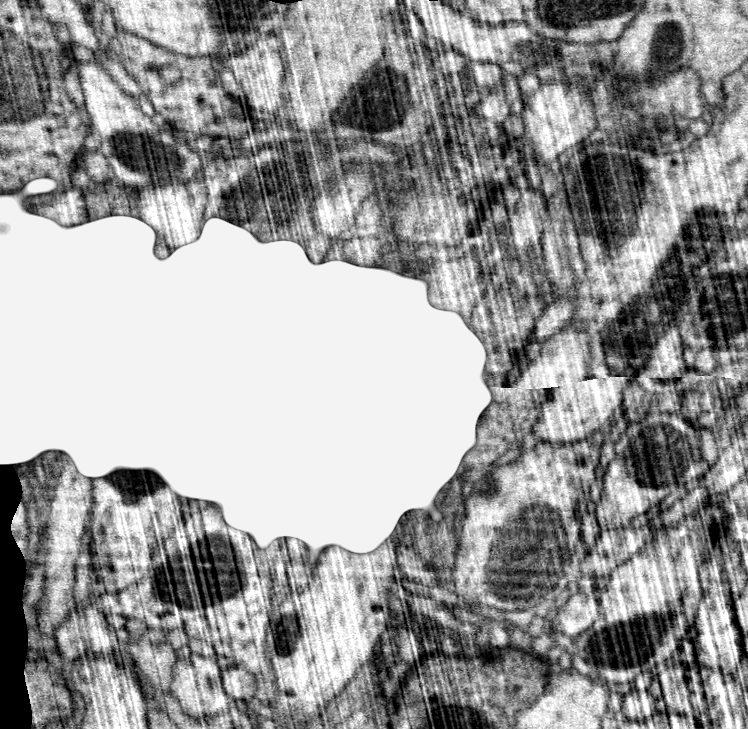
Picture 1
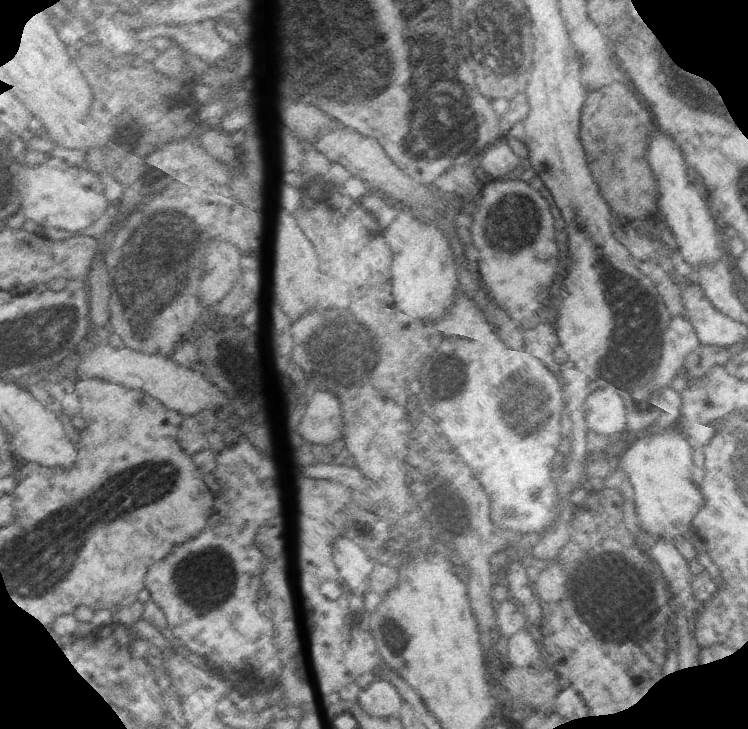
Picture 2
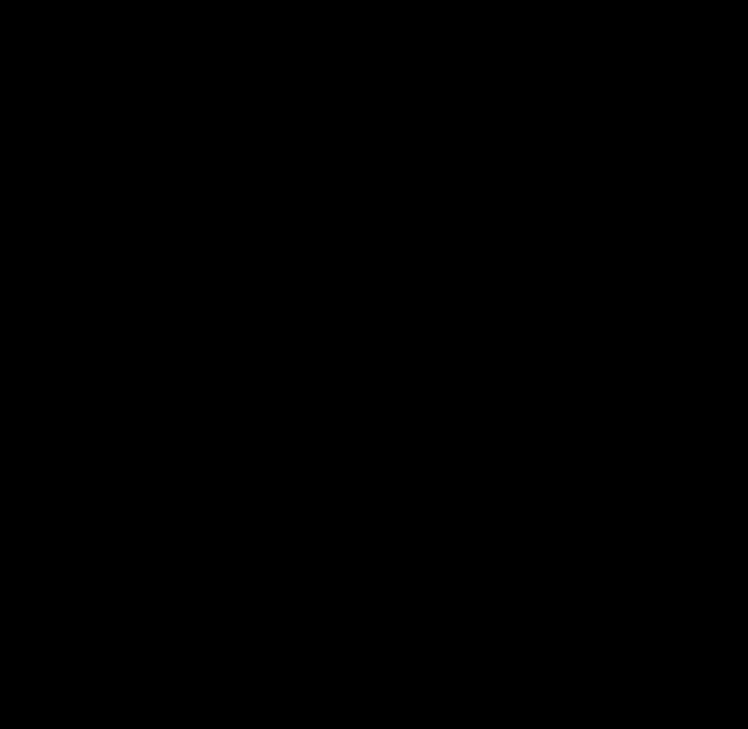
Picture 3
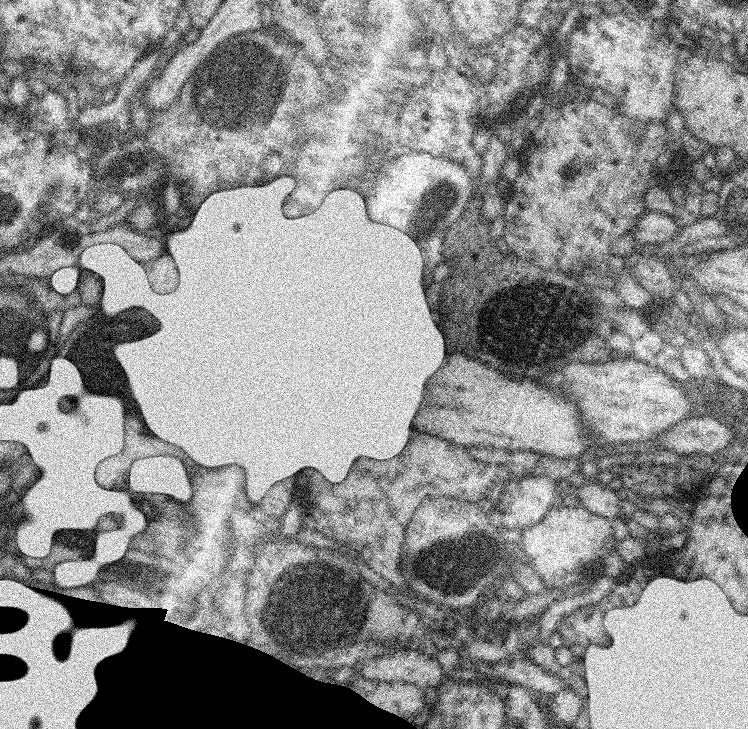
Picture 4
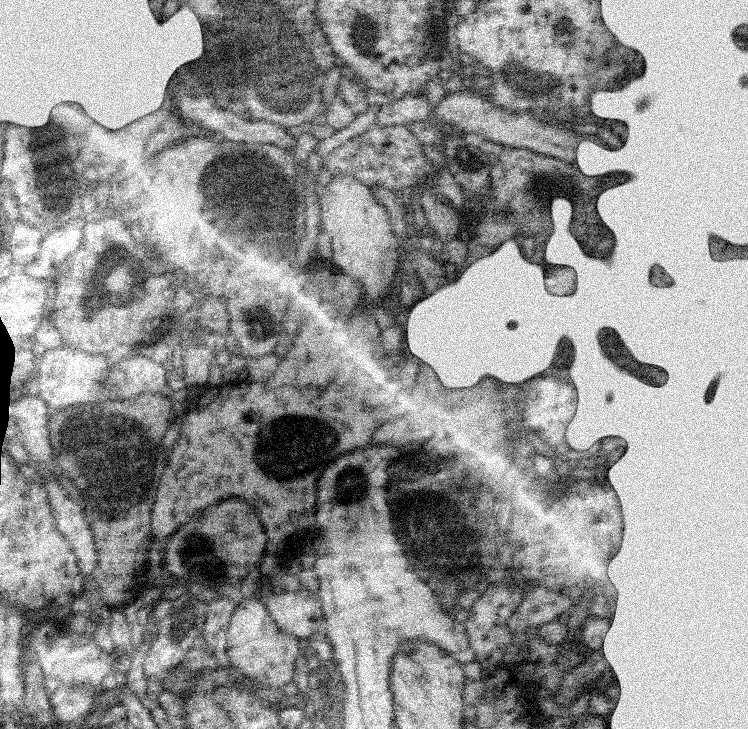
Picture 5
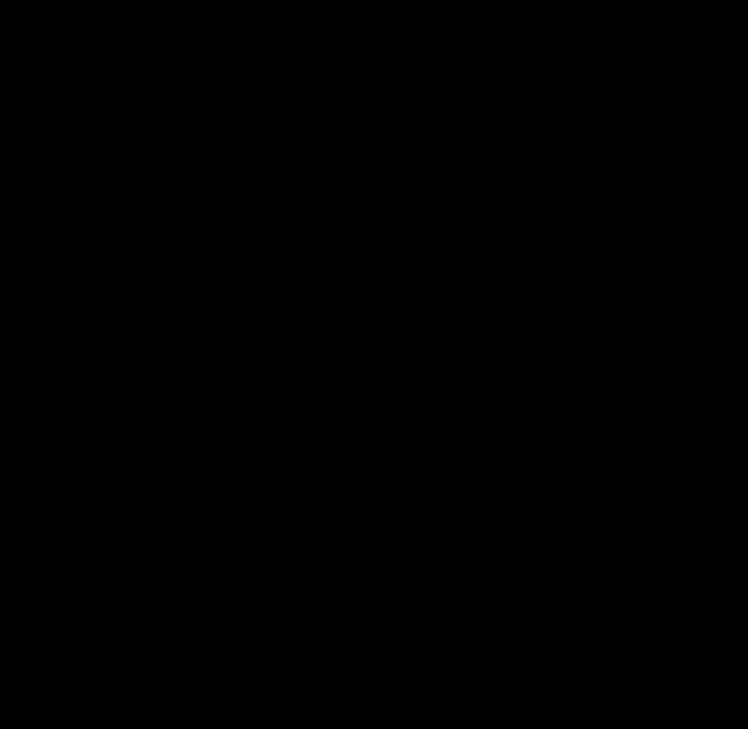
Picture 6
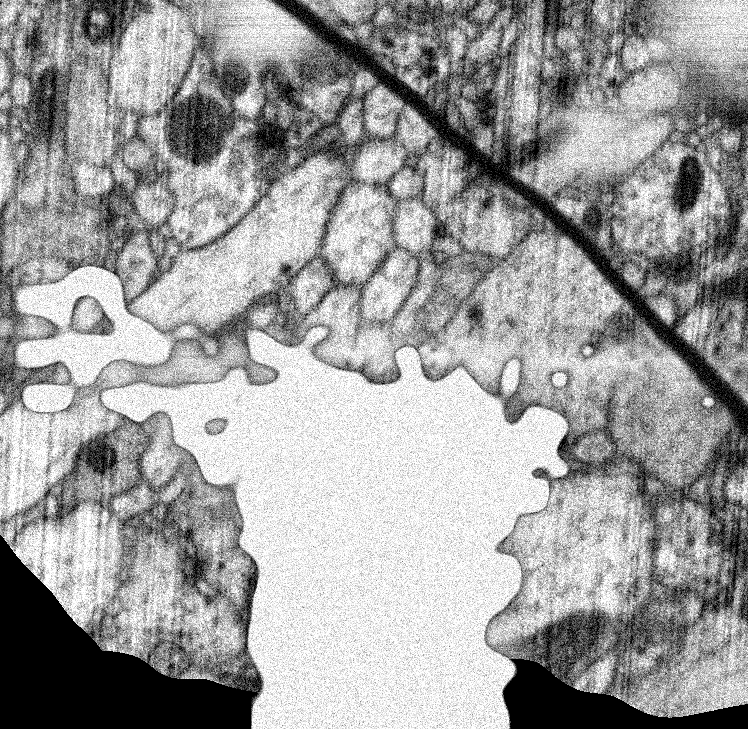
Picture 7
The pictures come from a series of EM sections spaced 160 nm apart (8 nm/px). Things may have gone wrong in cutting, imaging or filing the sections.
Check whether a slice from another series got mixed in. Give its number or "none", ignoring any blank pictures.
7

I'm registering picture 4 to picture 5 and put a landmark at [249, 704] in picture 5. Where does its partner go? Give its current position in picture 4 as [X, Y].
[607, 573]

